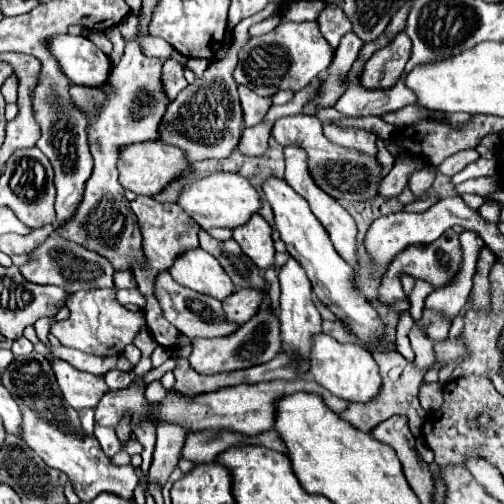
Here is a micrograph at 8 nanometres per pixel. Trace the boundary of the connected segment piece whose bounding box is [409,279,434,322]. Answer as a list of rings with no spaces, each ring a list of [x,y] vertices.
[[[419,279],[415,282],[414,288],[409,294],[410,313],[414,322],[417,322],[422,317],[424,301],[433,290],[432,285],[424,280]]]

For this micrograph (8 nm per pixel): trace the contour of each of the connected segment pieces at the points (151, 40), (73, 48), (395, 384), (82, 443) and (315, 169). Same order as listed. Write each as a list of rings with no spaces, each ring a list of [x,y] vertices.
[[[148,35],[141,39],[140,47],[146,57],[158,57],[158,59],[168,59],[172,55],[172,46],[160,37]]]
[[[58,35],[50,39],[50,51],[74,85],[100,87],[108,81],[112,63],[90,39]]]
[[[396,351],[374,353],[374,359],[376,359],[376,363],[380,367],[380,373],[382,373],[382,379],[384,379],[384,387],[382,387],[382,393],[378,395],[378,401],[370,401],[370,405],[350,405],[346,411],[340,413],[340,419],[348,421],[358,431],[370,433],[378,423],[390,419],[392,415],[404,415],[408,417],[408,425],[411,433],[413,436],[417,436],[427,415],[424,409],[420,407],[420,403],[418,403],[418,389],[420,389],[420,385],[424,381],[424,375],[426,375],[426,371],[430,367],[418,369],[414,365],[414,361],[406,361]]]
[[[32,353],[26,357],[16,357],[2,373],[2,385],[10,389],[12,397],[22,409],[24,441],[48,467],[58,469],[68,477],[74,493],[82,501],[92,501],[92,497],[100,493],[112,493],[128,501],[134,497],[134,489],[138,485],[136,469],[132,465],[114,465],[100,449],[100,443],[82,431],[80,417],[62,397],[54,371],[44,355]]]
[[[292,115],[292,117],[280,117],[274,123],[272,129],[274,139],[286,147],[298,143],[306,155],[308,155],[308,171],[314,179],[314,183],[334,197],[336,201],[372,201],[378,197],[380,181],[382,181],[382,165],[376,157],[358,153],[356,149],[346,149],[340,145],[334,145],[328,141],[322,133],[322,123],[318,117],[308,115]]]

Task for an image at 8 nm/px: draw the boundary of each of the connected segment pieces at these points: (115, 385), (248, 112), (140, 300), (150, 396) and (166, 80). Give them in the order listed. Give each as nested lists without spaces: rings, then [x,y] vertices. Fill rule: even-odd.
[[[110,369],[104,375],[104,379],[106,379],[110,389],[126,389],[132,383],[132,375],[124,373],[124,371],[118,371],[118,369]]]
[[[238,85],[238,93],[240,93],[242,109],[244,109],[246,127],[252,127],[252,125],[260,123],[264,119],[264,115],[268,113],[270,105],[272,105],[272,99],[258,97],[252,89],[244,89],[244,85]]]
[[[126,289],[126,291],[118,291],[118,301],[120,301],[122,305],[134,303],[134,305],[138,305],[140,309],[144,309],[144,305],[146,305],[146,299],[142,297],[142,293],[140,293],[138,289]]]
[[[154,381],[154,383],[146,385],[146,393],[144,395],[146,395],[146,401],[150,401],[150,405],[158,405],[166,397],[166,391],[160,385],[160,381]]]
[[[168,59],[162,69],[162,83],[164,83],[166,95],[170,99],[174,99],[188,85],[184,79],[184,67],[180,63],[176,63],[174,59]]]

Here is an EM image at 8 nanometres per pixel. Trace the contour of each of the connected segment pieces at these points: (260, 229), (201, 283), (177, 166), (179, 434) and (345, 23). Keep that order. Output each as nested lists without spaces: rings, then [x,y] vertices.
[[[258,215],[240,229],[234,229],[234,241],[240,249],[254,261],[254,265],[262,271],[274,267],[274,245],[272,245],[272,229]]]
[[[200,247],[184,253],[184,257],[178,257],[178,261],[174,261],[174,269],[170,269],[170,275],[176,283],[218,301],[224,301],[236,289],[218,261],[214,261],[214,257],[204,253]]]
[[[146,141],[138,145],[128,145],[122,149],[118,159],[118,171],[120,171],[120,183],[124,189],[136,193],[136,195],[148,195],[156,197],[162,193],[162,189],[172,183],[174,179],[180,179],[184,175],[190,175],[194,169],[186,159],[186,153],[174,145],[164,145],[162,141]]]
[[[160,421],[158,425],[158,441],[154,449],[154,459],[150,467],[150,481],[158,481],[160,485],[166,483],[168,475],[176,467],[180,459],[180,449],[184,447],[188,429],[170,421]]]
[[[326,3],[324,9],[316,17],[316,23],[320,27],[320,33],[324,35],[324,39],[332,47],[332,51],[336,51],[340,39],[346,33],[350,33],[350,29],[352,29],[352,25],[350,25],[344,9],[338,7],[336,3]]]

